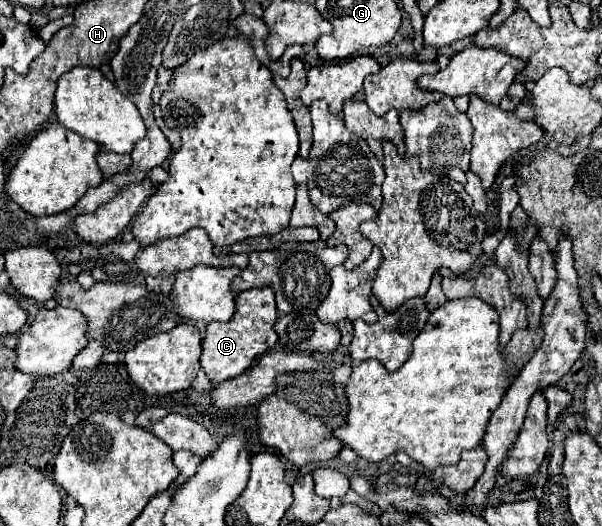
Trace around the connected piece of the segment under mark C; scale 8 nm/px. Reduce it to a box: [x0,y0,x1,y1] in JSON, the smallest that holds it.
[201,287,279,385]

